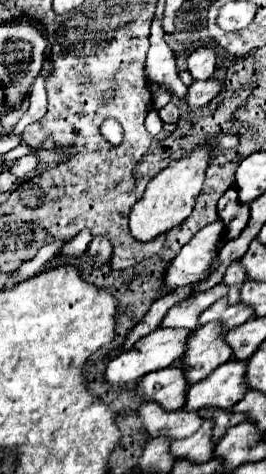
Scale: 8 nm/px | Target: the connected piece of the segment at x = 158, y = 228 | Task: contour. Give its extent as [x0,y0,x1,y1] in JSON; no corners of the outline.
[129,134,237,242]

